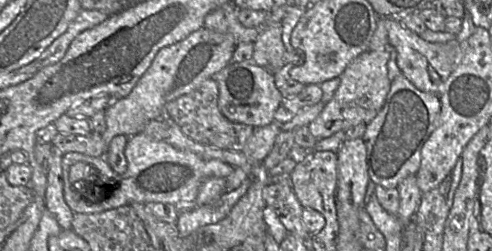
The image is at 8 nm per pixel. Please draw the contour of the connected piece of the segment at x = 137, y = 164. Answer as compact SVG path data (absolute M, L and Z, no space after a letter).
M143 132L129 137L125 147L125 157L127 160L126 170L123 173L115 172L116 177L113 177L113 184L101 184L100 186L103 188L102 194L98 198L94 195L93 197L86 195L85 198L83 191L87 182L82 183L78 180L77 185L74 187L73 183L69 181L69 172L73 164L77 162L92 164L90 162L95 160L95 158L79 152L68 152L63 155L63 195L67 205L74 213L99 213L124 205L131 205L134 202L142 204L162 202L173 205L189 203L196 200L199 188L206 179L226 178L233 173L235 168L223 161L203 158L194 152L178 149L166 140L153 139Z

